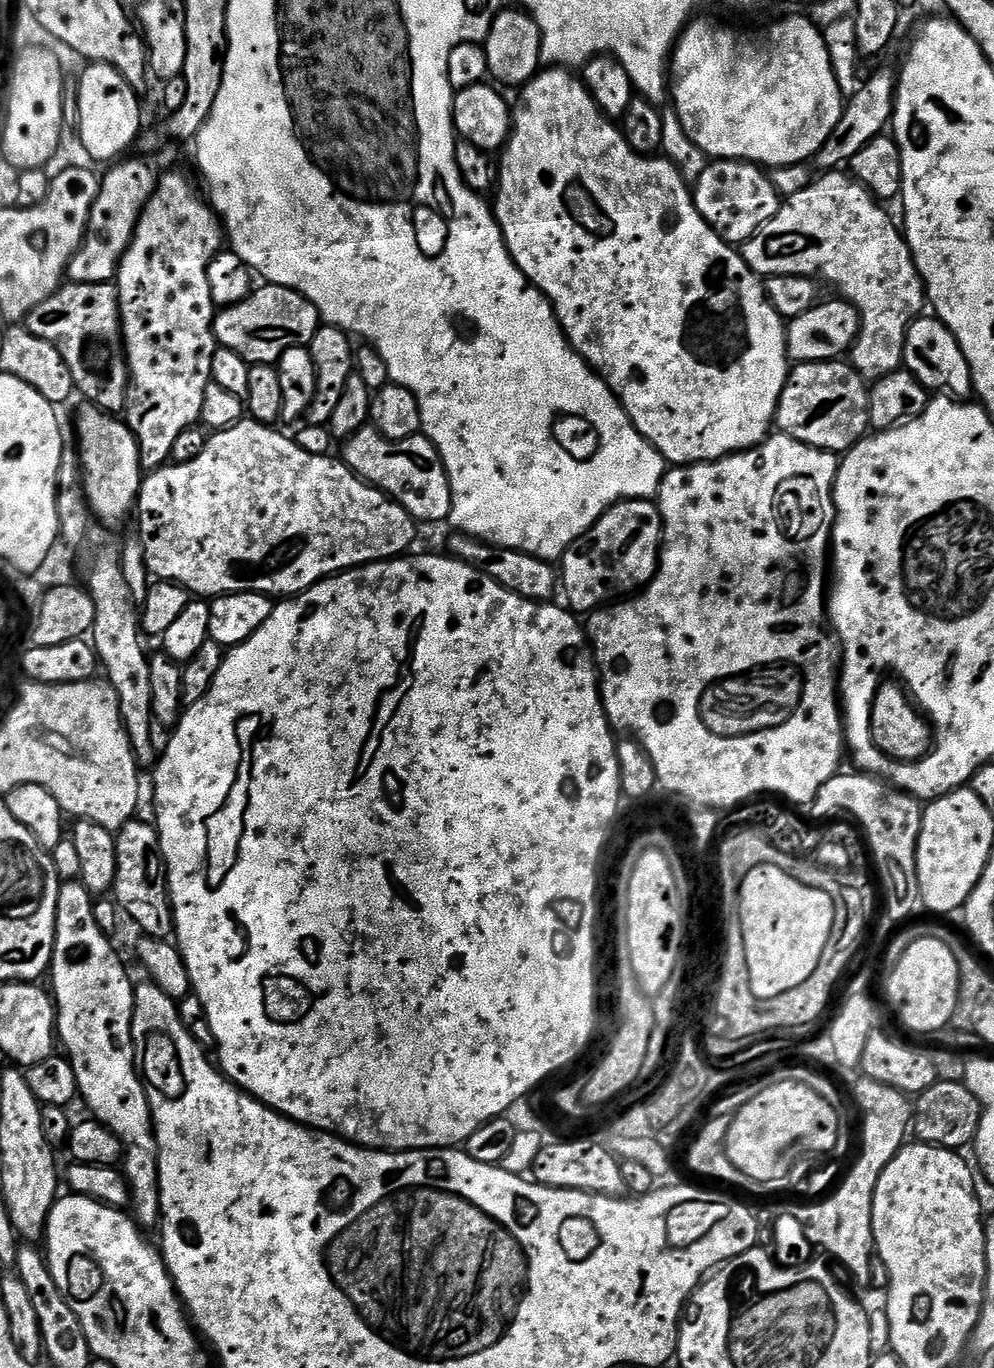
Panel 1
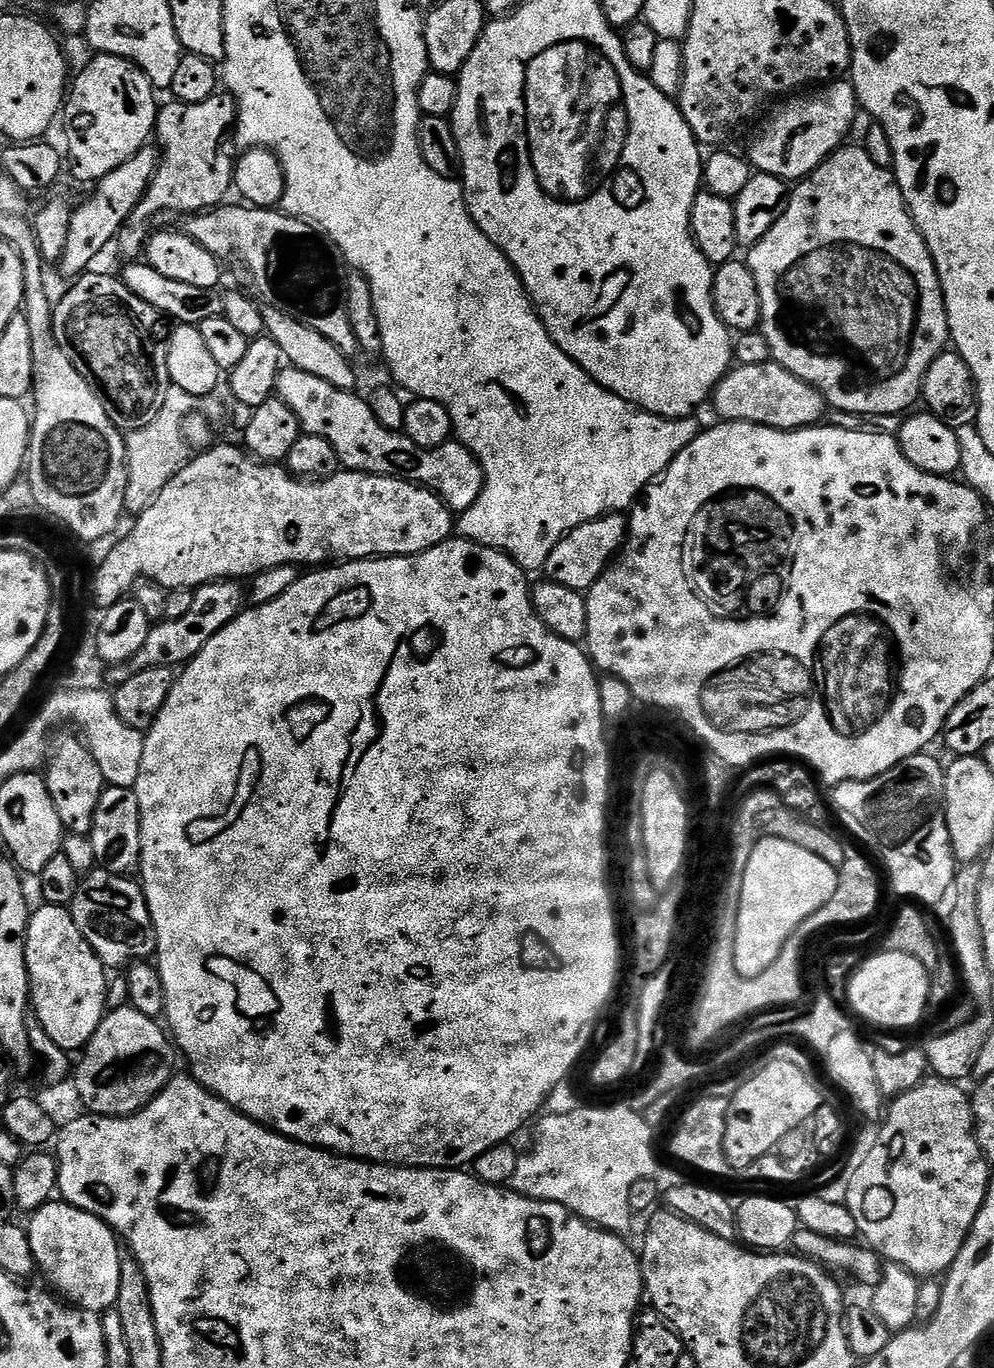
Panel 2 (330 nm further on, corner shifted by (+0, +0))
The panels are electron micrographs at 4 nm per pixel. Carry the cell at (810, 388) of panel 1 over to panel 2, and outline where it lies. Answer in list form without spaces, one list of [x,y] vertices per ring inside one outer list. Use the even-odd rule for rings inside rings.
[[[781,364],[739,365],[716,385],[714,401],[719,419],[724,422],[741,420],[747,424],[761,424],[783,432],[799,428],[814,428],[821,423],[826,401],[817,388],[802,382]]]

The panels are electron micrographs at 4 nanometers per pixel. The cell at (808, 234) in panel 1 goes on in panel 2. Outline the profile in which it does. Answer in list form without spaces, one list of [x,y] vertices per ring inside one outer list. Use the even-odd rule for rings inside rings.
[[[859,143],[851,144],[830,153],[809,176],[805,176],[791,189],[786,214],[782,214],[782,218],[778,218],[778,222],[770,226],[770,234],[766,234],[762,242],[747,249],[746,263],[754,274],[754,282],[758,282],[758,298],[762,302],[759,331],[769,343],[771,359],[775,363],[790,370],[790,374],[802,378],[802,382],[817,388],[835,411],[900,416],[913,407],[911,404],[915,400],[921,399],[923,376],[930,370],[934,358],[941,356],[949,347],[946,302],[930,250],[918,226],[912,221],[895,175],[889,169],[878,166],[878,162],[874,162],[874,158],[870,158],[868,151]]]

